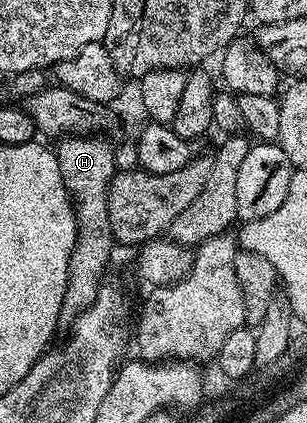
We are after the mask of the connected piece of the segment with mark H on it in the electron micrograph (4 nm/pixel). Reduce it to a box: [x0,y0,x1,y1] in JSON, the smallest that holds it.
[54,134,118,326]

